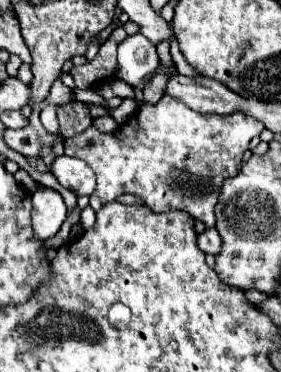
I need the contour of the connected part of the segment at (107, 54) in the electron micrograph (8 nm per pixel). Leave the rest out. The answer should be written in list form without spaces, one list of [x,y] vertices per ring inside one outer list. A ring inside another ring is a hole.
[[[123,27],[113,29],[109,39],[101,45],[95,59],[87,61],[85,65],[77,65],[71,69],[77,89],[97,89],[99,83],[111,79],[117,69],[117,47],[127,37]]]

